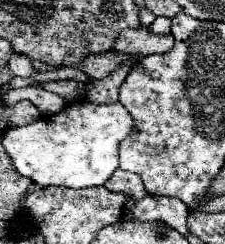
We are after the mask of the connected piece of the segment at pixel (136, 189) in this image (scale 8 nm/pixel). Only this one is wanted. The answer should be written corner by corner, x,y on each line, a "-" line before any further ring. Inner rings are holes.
120,168
110,176
110,180
106,180
106,188
116,190
116,192
126,192
134,200
140,200
140,198
144,198
148,194
142,180
136,174
124,172

